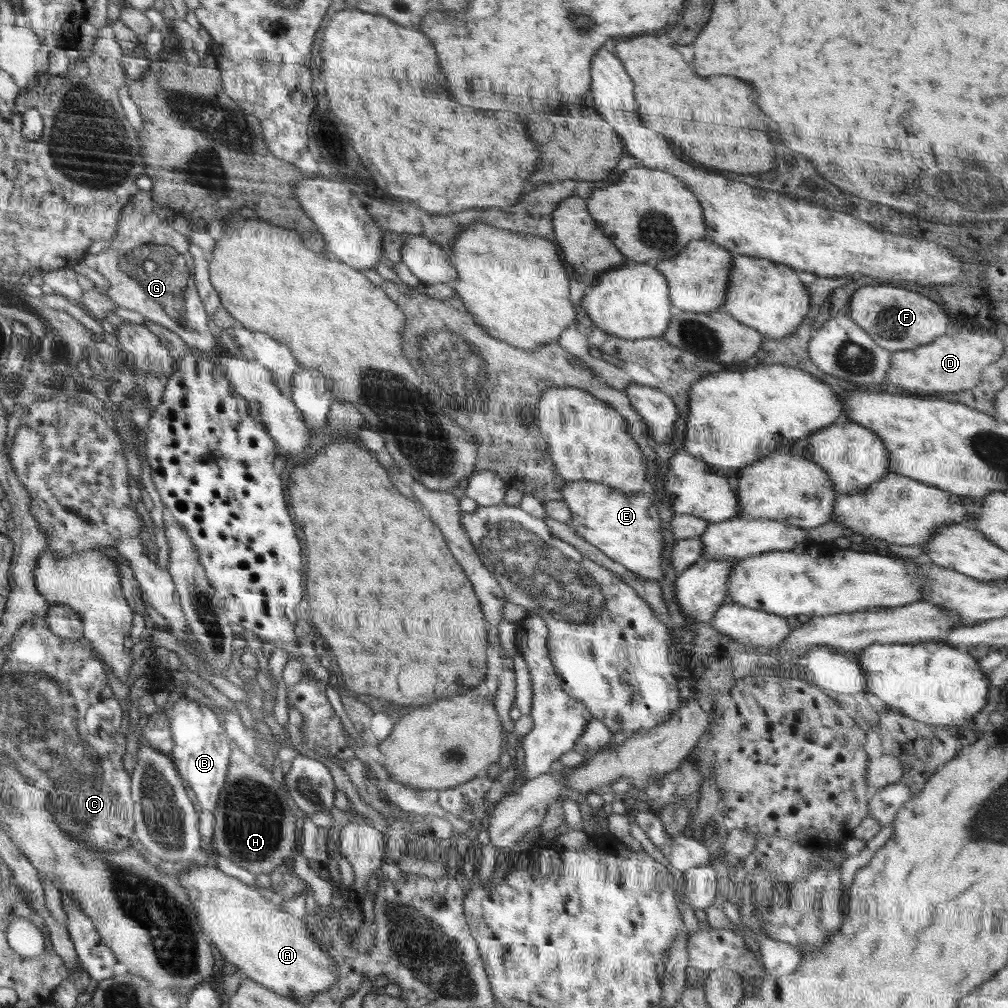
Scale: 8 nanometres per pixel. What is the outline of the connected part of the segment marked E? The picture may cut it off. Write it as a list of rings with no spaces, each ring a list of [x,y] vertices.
[[[567,481],[561,488],[561,493],[571,512],[568,524],[580,538],[636,575],[657,582],[666,578],[660,562],[664,546],[661,521],[648,490],[625,493],[602,483]]]

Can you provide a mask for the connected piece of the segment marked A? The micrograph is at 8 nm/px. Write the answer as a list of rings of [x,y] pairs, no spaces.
[[[194,865],[177,877],[190,895],[190,901],[195,905],[199,922],[202,923],[203,929],[208,931],[212,942],[216,943],[220,954],[254,982],[288,998],[326,993],[328,989],[338,985],[338,963],[332,955],[322,949],[320,943],[316,943],[314,931],[310,930],[303,918],[290,916],[290,913],[278,910],[256,888],[252,888],[252,885],[244,884],[217,867]]]

